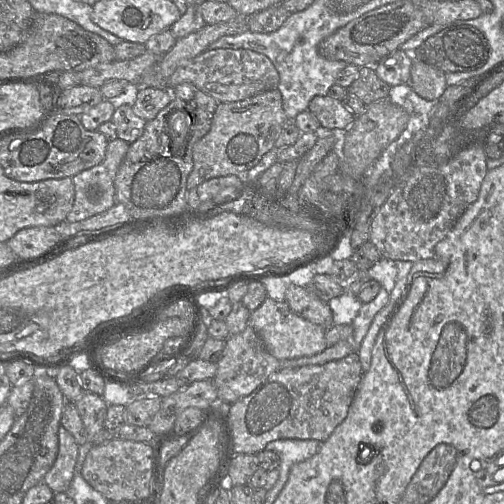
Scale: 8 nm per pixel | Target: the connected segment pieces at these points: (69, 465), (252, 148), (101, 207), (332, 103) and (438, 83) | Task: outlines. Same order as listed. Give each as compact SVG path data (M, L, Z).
M60 425L58 430L58 453L50 470L43 478L54 493L65 493L75 474L79 445L74 437Z
M277 88L244 100L218 103L208 133L193 146L193 169L187 179L188 190L214 177L249 171L275 147L279 133L288 122L282 95Z
M120 138L108 141L104 160L73 177L75 199L67 222L85 220L115 205L115 178L129 145Z
M329 95L315 96L309 103L308 111L318 120L323 132L342 133L356 117L341 100Z
M412 60L410 86L420 97L437 101L447 87L445 73L420 60Z

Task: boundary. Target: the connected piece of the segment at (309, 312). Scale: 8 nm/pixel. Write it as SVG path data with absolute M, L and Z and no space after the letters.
M291 284L287 287L285 301L298 316L326 329L333 326L333 314L328 303L305 287Z

